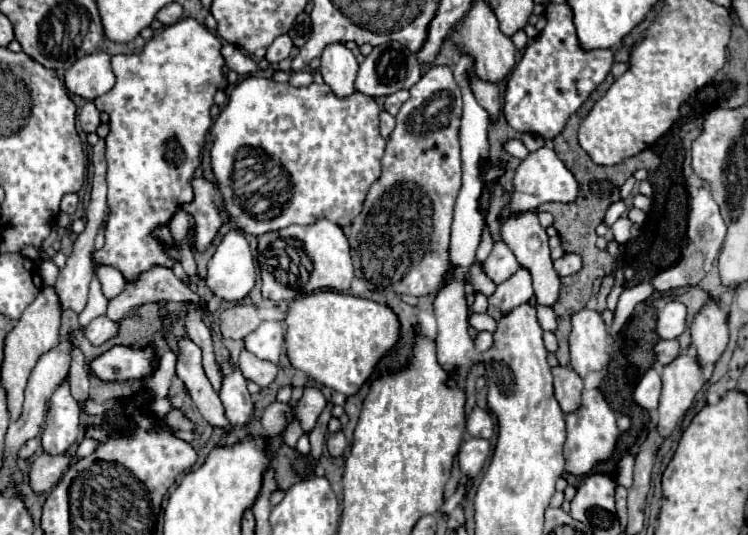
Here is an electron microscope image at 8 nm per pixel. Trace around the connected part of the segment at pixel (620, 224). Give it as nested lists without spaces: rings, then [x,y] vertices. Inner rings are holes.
[[[627,215],[619,217],[619,219],[611,225],[613,235],[615,235],[615,241],[617,241],[617,243],[627,243],[627,241],[631,239],[631,227],[633,227],[633,223],[631,223],[631,219],[629,219]]]

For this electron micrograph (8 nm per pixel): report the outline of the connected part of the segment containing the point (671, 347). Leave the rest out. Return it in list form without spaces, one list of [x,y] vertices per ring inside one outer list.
[[[671,339],[671,341],[659,341],[655,345],[655,355],[657,355],[657,363],[659,365],[667,365],[671,363],[677,355],[679,355],[679,341]]]

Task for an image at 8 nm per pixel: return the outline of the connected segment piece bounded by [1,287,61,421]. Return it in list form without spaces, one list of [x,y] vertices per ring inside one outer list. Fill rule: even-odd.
[[[43,287],[41,293],[35,297],[35,301],[23,311],[19,323],[11,329],[11,333],[5,339],[5,357],[1,363],[1,387],[7,393],[7,407],[9,407],[9,417],[11,421],[19,419],[21,415],[21,405],[23,405],[23,391],[27,387],[27,379],[39,361],[41,355],[51,351],[55,343],[59,343],[59,319],[61,319],[61,309],[59,309],[59,299],[53,287]]]

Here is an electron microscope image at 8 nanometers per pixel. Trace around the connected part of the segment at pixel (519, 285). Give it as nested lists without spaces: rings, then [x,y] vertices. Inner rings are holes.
[[[519,269],[515,275],[511,275],[507,281],[497,285],[497,289],[489,295],[489,309],[487,313],[499,321],[507,311],[513,311],[515,307],[527,303],[533,297],[531,277],[527,269]]]

